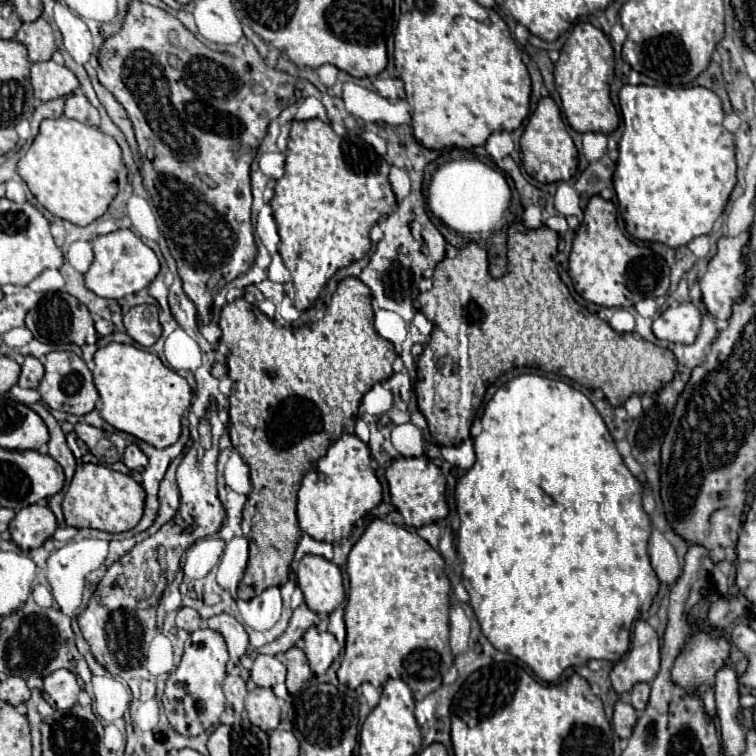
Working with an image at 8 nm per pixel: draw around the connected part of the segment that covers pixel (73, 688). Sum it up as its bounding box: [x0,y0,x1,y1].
[42,669,82,709]

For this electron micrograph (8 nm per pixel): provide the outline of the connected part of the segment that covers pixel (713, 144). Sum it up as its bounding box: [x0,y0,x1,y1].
[614,85,738,247]

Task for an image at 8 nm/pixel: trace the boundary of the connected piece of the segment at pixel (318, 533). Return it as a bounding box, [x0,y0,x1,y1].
[298,435,382,543]

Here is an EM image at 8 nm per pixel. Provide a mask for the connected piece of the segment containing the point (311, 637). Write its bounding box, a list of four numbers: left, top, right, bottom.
[304,627,340,675]

